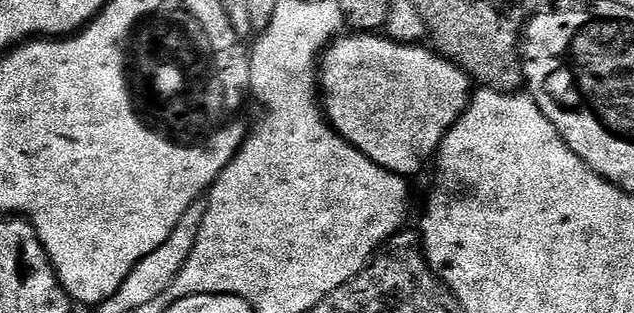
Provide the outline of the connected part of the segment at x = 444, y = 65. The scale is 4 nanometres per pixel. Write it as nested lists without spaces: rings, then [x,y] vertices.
[[[348,33],[337,38],[322,56],[322,70],[318,75],[318,87],[322,92],[324,114],[327,115],[329,123],[336,130],[336,133],[341,135],[347,143],[354,145],[354,149],[366,153],[366,157],[370,157],[370,161],[382,165],[382,169],[405,177],[413,177],[412,175],[418,174],[427,163],[429,166],[435,160],[442,141],[450,133],[452,126],[462,117],[464,111],[467,110],[468,103],[471,102],[474,96],[472,80],[458,65],[454,65],[443,55],[429,49],[427,46],[414,43],[396,43],[393,39],[387,38],[380,33]]]

